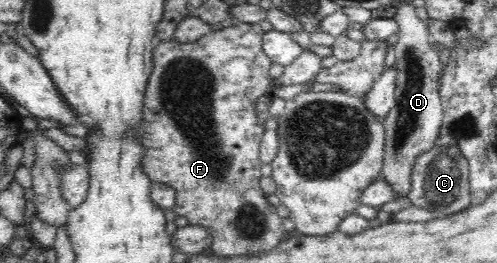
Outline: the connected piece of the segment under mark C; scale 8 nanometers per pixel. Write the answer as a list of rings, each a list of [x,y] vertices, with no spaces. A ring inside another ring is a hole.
[[[431,146],[427,152],[415,158],[407,196],[413,206],[431,210],[438,218],[460,212],[471,205],[469,171],[468,160],[463,158],[456,146]]]

